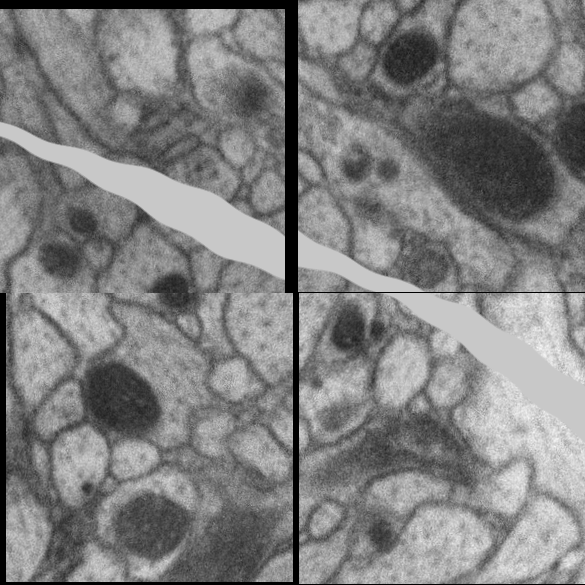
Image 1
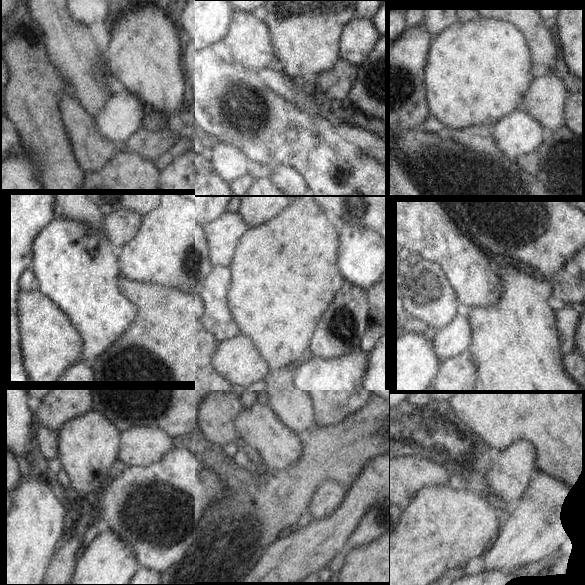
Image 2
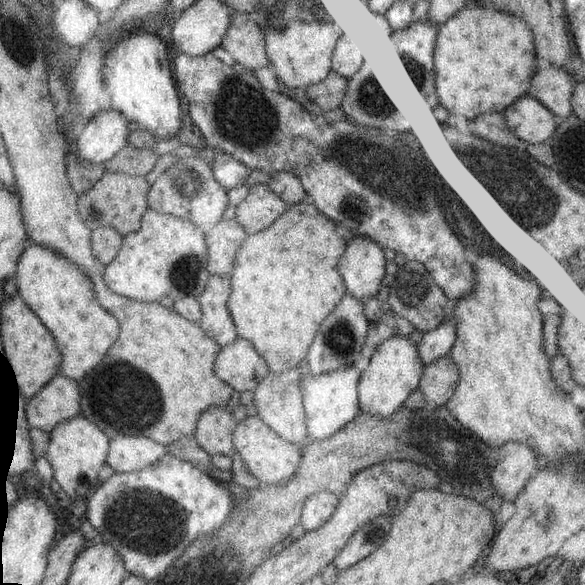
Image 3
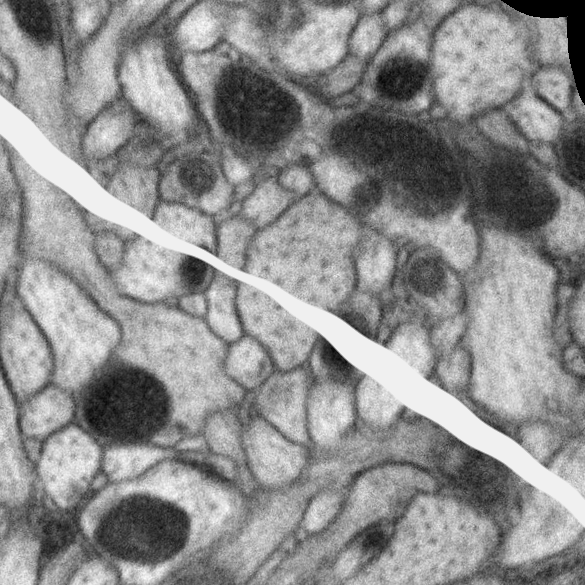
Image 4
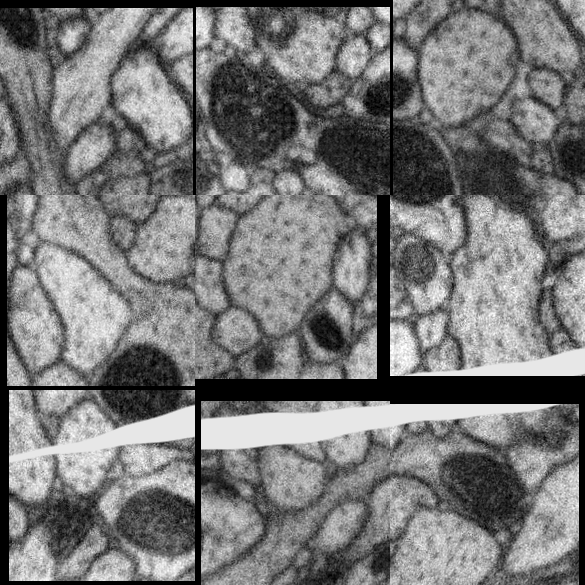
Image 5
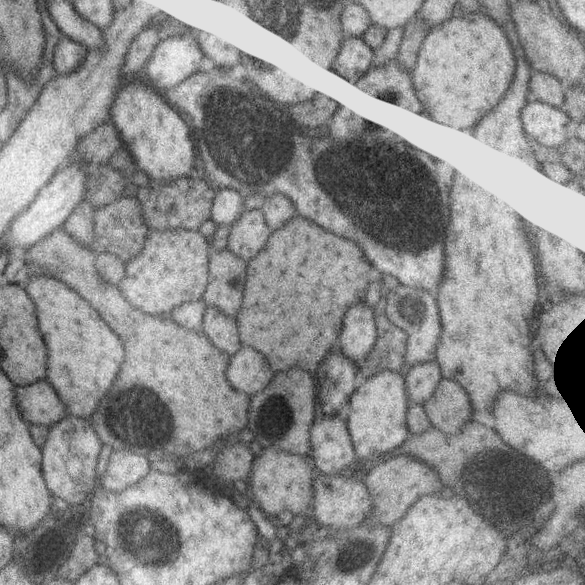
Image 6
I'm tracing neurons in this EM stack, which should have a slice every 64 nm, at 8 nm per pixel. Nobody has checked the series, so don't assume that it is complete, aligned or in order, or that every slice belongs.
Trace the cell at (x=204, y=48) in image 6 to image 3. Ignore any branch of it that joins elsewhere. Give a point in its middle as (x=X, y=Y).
(x=244, y=41)

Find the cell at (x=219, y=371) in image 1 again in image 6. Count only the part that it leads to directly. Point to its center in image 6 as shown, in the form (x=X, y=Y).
(x=248, y=372)

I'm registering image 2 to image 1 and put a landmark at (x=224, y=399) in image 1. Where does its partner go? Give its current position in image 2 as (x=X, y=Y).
(x=225, y=380)

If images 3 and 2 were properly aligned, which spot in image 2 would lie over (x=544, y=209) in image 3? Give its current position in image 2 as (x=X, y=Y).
(x=541, y=224)

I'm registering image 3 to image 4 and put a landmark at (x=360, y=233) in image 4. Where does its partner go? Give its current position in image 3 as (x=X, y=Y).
(x=349, y=246)

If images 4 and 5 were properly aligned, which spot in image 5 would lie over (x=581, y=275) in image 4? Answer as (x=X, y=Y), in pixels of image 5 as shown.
(x=569, y=257)

